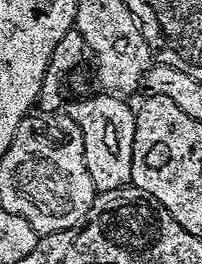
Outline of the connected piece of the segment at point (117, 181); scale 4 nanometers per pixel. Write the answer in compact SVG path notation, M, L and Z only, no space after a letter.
M119 94L99 95L101 96L91 96L88 100L75 100L72 104L70 101L65 108L68 118L79 127L78 139L81 141L85 166L89 166L89 178L93 178L96 193L126 188L131 184L135 133L132 105L127 105L128 101Z

